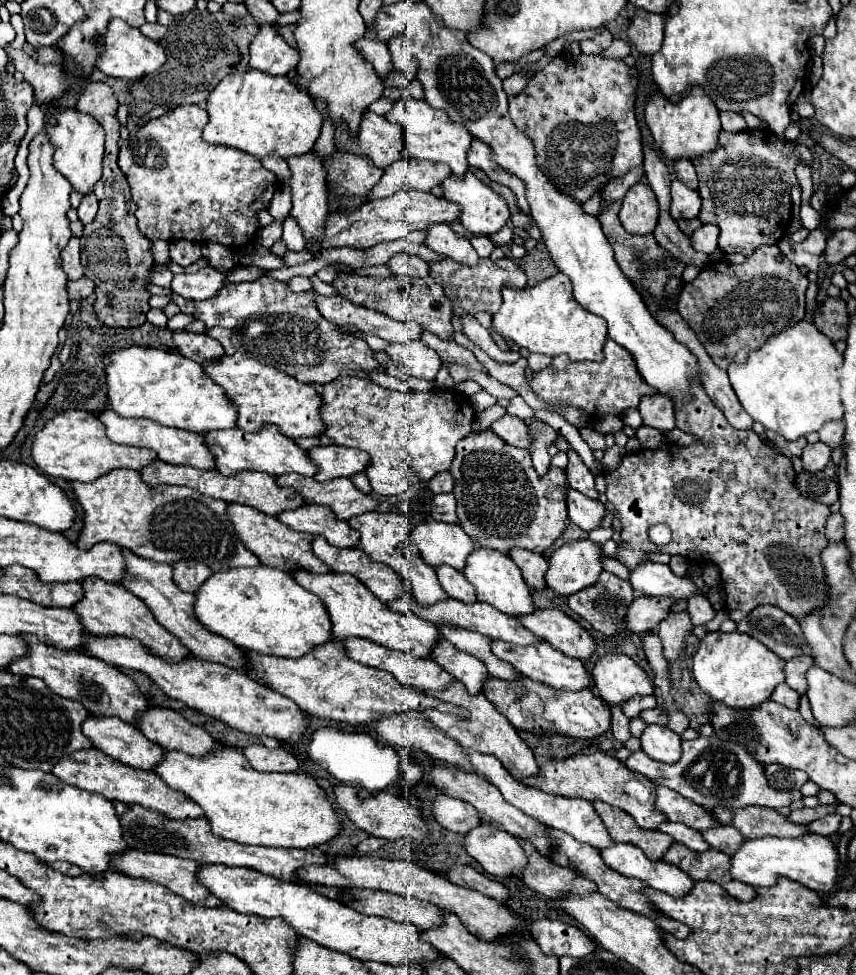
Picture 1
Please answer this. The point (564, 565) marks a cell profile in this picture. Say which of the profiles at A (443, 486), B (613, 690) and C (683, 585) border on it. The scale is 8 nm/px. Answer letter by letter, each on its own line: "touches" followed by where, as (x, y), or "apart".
A: apart
B: apart
C: apart

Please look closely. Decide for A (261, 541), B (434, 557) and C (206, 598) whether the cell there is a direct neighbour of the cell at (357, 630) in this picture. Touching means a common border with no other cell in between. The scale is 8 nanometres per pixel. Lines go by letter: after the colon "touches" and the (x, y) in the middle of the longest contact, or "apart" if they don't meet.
A: touches (308, 569)
B: apart
C: touches (316, 596)

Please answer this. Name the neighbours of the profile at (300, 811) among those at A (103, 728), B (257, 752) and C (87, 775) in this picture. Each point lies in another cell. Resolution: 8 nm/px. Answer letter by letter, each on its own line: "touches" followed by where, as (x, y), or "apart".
A: touches (158, 761)
B: touches (264, 771)
C: touches (179, 791)

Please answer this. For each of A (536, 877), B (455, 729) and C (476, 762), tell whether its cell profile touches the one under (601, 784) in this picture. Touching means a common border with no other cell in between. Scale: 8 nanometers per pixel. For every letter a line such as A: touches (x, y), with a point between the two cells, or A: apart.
A: apart
B: touches (532, 775)
C: touches (554, 793)

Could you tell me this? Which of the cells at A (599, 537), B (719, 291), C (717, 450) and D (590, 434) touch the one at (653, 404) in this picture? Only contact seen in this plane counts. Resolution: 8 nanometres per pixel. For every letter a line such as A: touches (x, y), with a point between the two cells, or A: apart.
A: apart
B: apart
C: touches (674, 416)
D: apart

